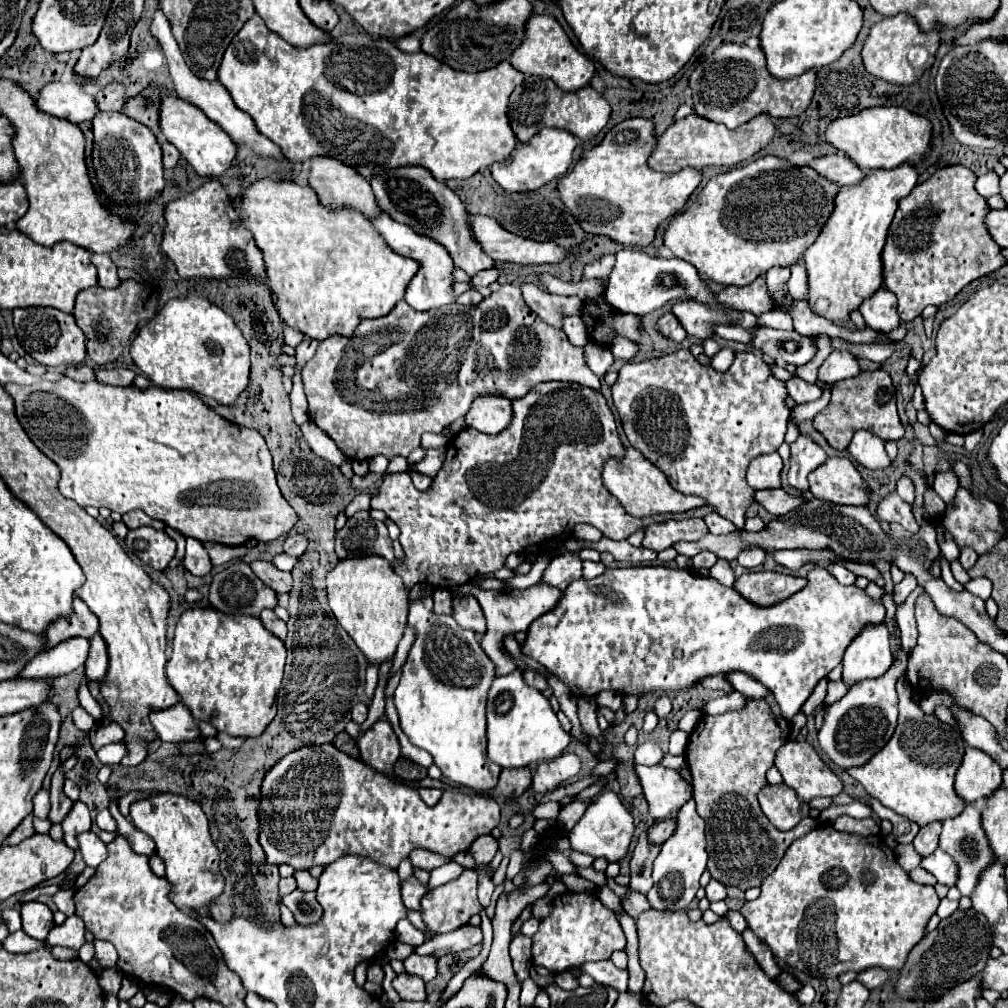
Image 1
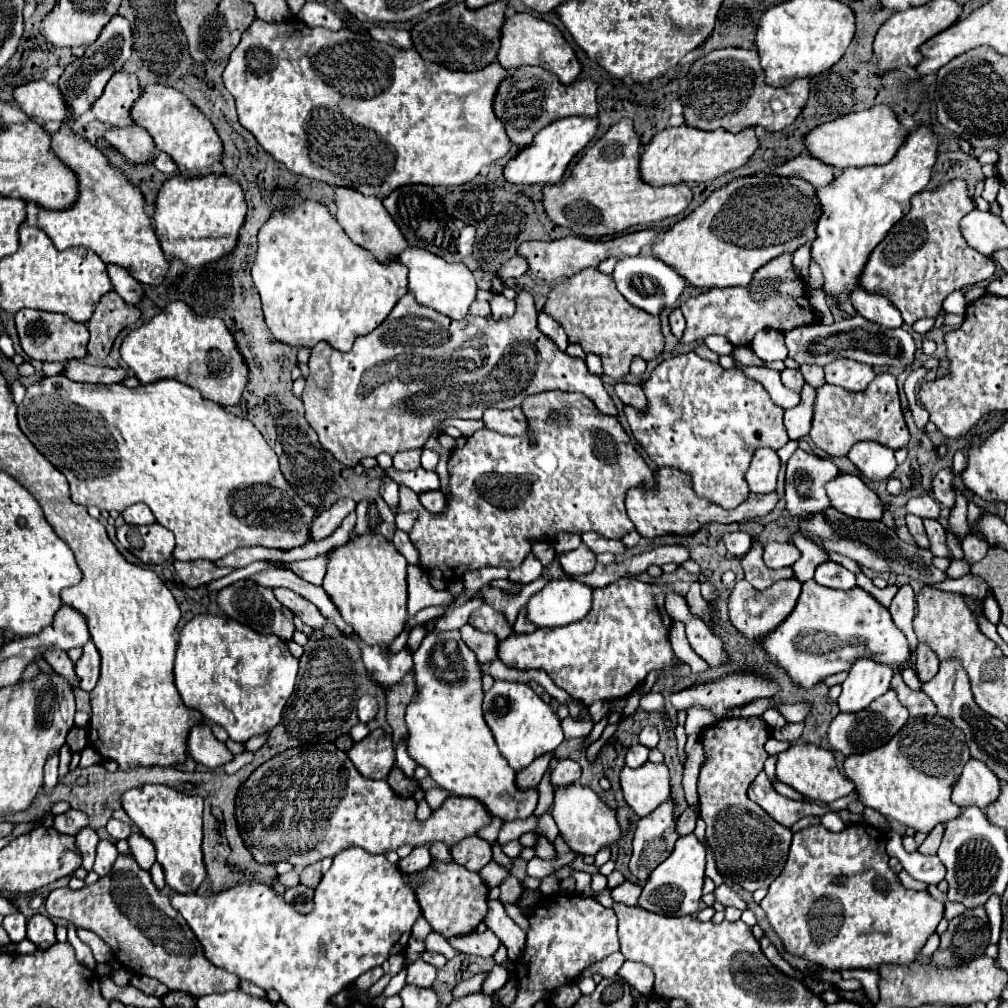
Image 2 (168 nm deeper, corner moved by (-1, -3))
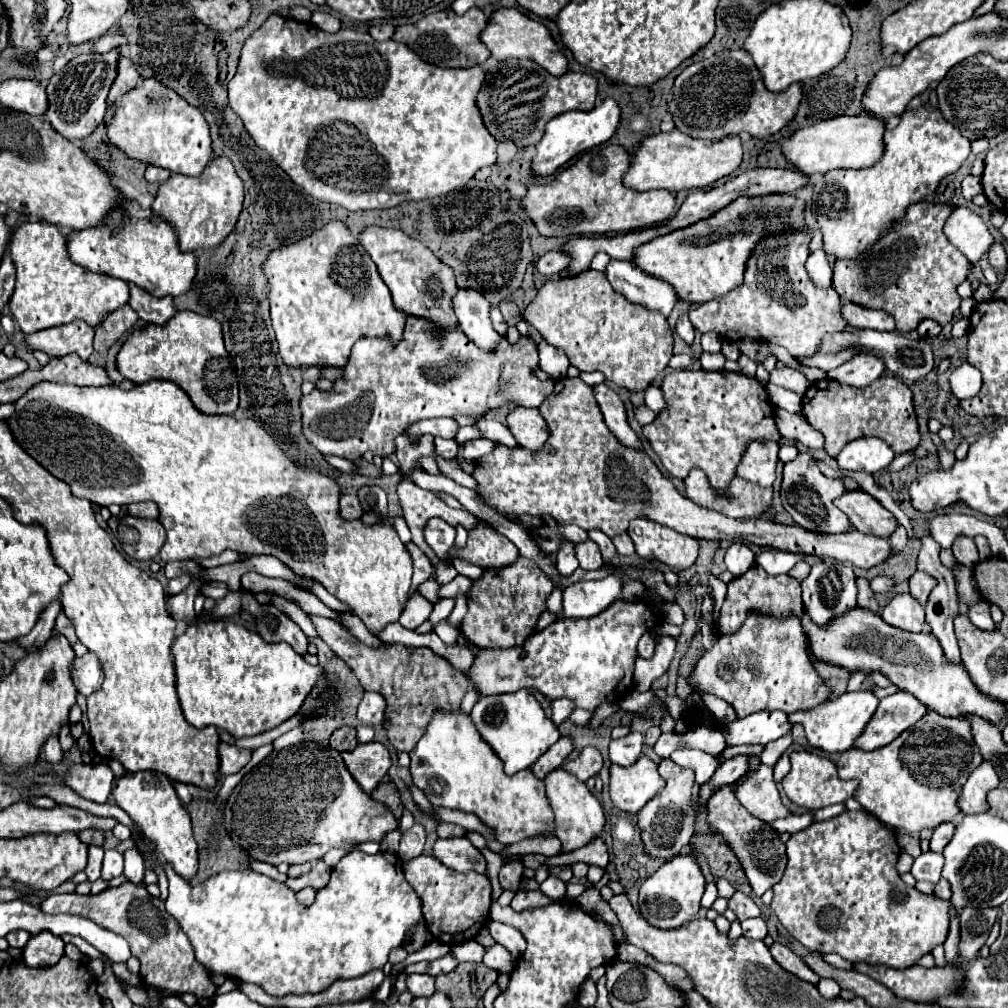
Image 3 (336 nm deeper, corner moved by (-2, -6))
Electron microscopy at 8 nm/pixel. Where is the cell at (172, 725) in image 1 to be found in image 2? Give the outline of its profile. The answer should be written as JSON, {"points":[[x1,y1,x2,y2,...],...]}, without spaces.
{"points":[[203,721,197,723,195,727,191,727,191,733,187,735,187,753,197,763,203,763,209,769,225,765,227,761,233,759,233,755,225,747,225,743,219,743,213,737,211,727]]}

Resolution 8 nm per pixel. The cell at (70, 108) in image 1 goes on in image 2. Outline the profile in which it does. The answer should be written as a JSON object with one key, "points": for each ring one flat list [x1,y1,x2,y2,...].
{"points":[[31,81,17,87,15,99,19,101,21,109,37,123,71,119,71,111,67,111,67,103,63,103,59,87,47,85,47,81]]}

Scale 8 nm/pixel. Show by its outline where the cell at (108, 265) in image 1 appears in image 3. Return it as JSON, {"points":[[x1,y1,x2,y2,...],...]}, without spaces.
{"points":[[130,284,130,306,136,310,140,320,150,324,166,324,176,314,172,296,154,298,136,284]]}

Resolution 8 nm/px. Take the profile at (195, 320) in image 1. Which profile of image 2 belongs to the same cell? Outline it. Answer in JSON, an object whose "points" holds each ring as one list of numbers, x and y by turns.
{"points":[[183,301,169,303,169,307,163,309,159,315,155,315,149,323,143,323,135,331,131,331,121,343,121,357,141,383,147,385,159,379,175,379,189,387,199,389,203,397,215,401,217,405,237,405,241,401,241,393,249,379,249,367,235,343,235,337,225,327,223,319,197,315]]}

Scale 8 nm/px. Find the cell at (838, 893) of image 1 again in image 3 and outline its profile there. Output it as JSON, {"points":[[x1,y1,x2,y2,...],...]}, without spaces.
{"points":[[858,810,858,812,844,812,844,814,834,816,830,820,824,820,824,822,816,822,816,824,808,826,806,830,790,836,790,840,786,842,786,854,788,854,788,866,786,866,786,872,784,872,782,880,772,888,774,890,774,900,772,900,770,908,776,912,782,926,802,946,806,946,810,952,820,952,820,954,836,952,842,958,846,958,848,962,862,962,862,960,850,960,850,958,870,958,868,964,884,964,884,966,890,966,890,968,910,968,924,954,930,954,934,950,934,946,944,944,944,940,948,936,948,924,950,924,950,908,952,908,950,900,940,900,934,894,922,894,916,888,910,888,900,880,900,876,896,872,896,862,898,862,898,854,900,854,898,838,892,830,888,830,884,824,880,824,880,820,874,814,870,814,866,810]]}

